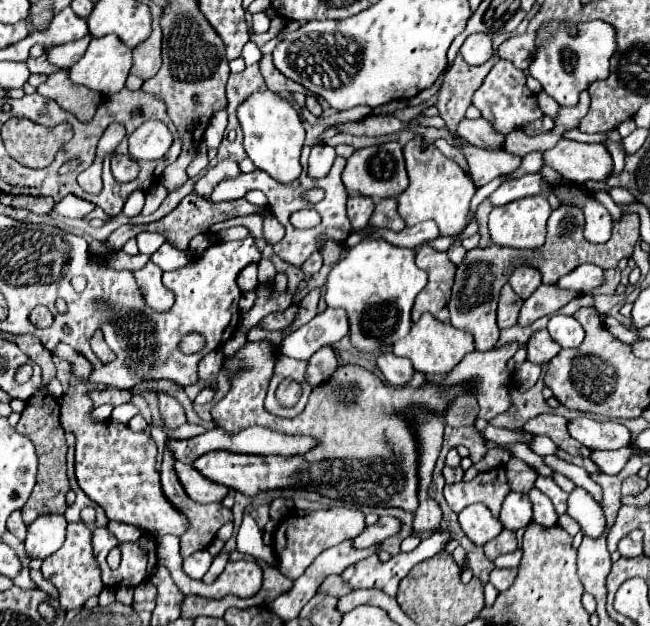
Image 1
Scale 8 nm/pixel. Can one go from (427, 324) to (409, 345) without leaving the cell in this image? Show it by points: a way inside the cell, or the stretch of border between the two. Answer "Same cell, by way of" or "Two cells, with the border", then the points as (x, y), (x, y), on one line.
Same cell, by way of (418, 335)

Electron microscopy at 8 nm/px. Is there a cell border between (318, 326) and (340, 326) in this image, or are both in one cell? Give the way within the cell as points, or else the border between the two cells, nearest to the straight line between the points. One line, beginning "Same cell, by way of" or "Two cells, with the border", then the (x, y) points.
Same cell, by way of (329, 325)

